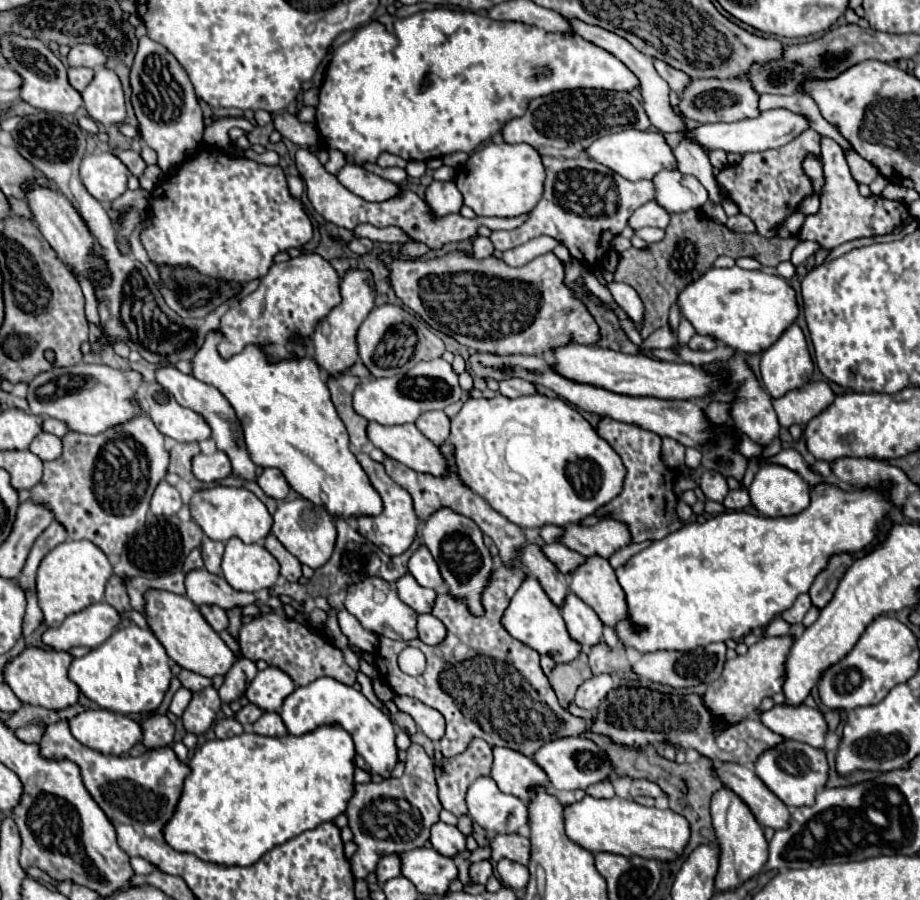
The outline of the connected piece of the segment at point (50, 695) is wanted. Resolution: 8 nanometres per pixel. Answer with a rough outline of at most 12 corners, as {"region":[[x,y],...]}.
{"region":[[25,646],[3,682],[23,704],[63,710],[79,698],[67,652]]}

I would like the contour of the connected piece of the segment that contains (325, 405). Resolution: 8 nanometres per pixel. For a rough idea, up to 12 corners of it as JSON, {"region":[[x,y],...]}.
{"region":[[311,356],[227,360],[195,378],[233,406],[251,460],[337,516],[379,514]]}

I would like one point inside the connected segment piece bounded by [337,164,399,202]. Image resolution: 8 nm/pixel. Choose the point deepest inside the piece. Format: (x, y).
(370, 186)

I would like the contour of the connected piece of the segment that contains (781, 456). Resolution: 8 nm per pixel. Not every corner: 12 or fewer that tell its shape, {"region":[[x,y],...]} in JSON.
{"region":[[781,450],[771,462],[795,470],[811,486],[823,482],[811,474],[797,450]]}

